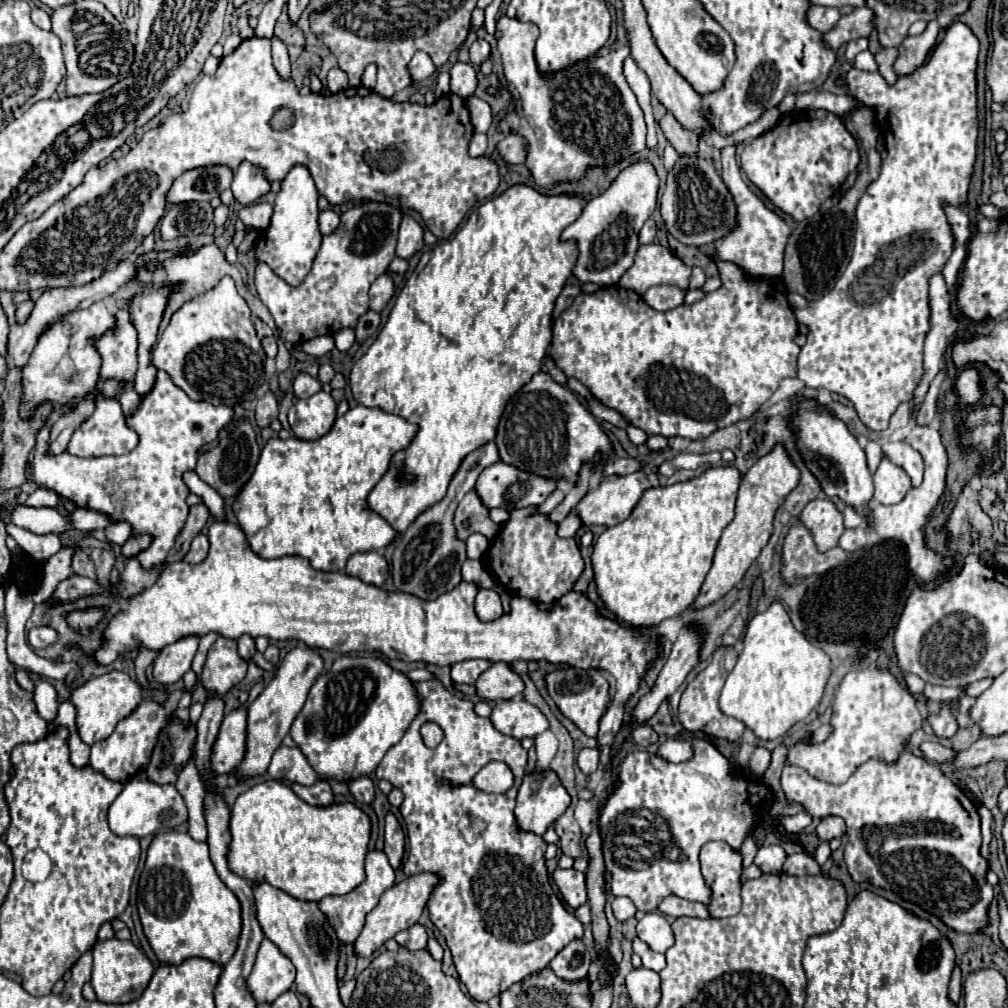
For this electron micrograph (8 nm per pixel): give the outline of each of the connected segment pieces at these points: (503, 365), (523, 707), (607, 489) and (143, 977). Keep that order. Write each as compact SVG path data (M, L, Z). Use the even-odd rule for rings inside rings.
M514 185L510 187L508 191L504 191L502 195L498 195L496 199L488 199L484 201L470 217L468 221L464 223L464 227L452 237L452 239L446 239L442 243L438 243L432 251L430 251L430 257L424 265L424 257L420 261L420 265L416 267L414 275L406 281L406 287L400 291L398 299L394 301L394 307L388 315L388 321L386 325L382 327L382 331L378 333L376 341L370 345L370 349L366 351L366 355L362 355L354 367L352 367L352 373L350 373L350 389L352 389L352 395L354 399L360 403L360 405L366 405L366 407L380 407L382 411L386 413L394 413L394 415L400 415L404 417L406 421L418 425L418 431L412 439L412 443L394 453L394 459L392 459L392 465L388 469L388 473L376 483L376 487L368 493L368 499L366 499L366 505L370 511L378 513L382 519L386 519L392 529L396 531L396 537L400 537L408 525L420 515L424 513L428 507L436 505L444 495L446 495L446 489L454 477L454 473L458 471L458 465L462 463L462 459L472 453L474 449L480 449L482 445L486 445L488 441L494 441L496 437L496 427L498 427L498 421L504 413L504 405L508 403L508 399L518 391L522 389L522 385L526 385L534 373L538 373L542 369L542 361L546 357L546 351L550 347L550 341L552 341L552 309L554 309L554 301L556 297L560 295L566 279L570 277L572 273L572 267L576 263L576 257L578 257L578 249L576 249L576 243L568 241L568 243L560 243L560 233L576 221L576 217L582 213L586 201L584 199L578 199L578 197L568 197L568 195L560 195L560 197L546 197L546 195L540 195L538 191L526 187L526 185ZM406 475L412 475L414 481L406 481Z
M520 697L498 701L490 713L490 721L500 733L516 739L536 737L548 729L548 719L540 709Z
M638 471L638 473L630 473L624 477L616 477L616 479L604 479L596 491L590 491L582 497L582 501L578 503L578 507L574 511L580 515L580 519L586 527L592 527L592 525L612 527L612 525L622 523L632 513L632 509L636 507L638 499L642 497L642 493L646 489L658 487L658 485L660 485L660 475L656 471L652 471L650 475L644 471Z
M120 939L98 941L94 945L92 953L94 953L92 987L96 991L98 1001L102 1001L102 1003L130 1003L144 993L144 989L154 973L154 967L148 961L148 957L132 941L120 941Z

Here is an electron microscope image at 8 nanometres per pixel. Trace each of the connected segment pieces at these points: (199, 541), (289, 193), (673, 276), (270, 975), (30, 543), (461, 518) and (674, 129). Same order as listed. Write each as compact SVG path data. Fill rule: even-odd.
M196 535L192 545L190 545L190 551L184 555L184 561L186 563L202 563L208 555L208 537L206 535Z
M294 165L288 175L282 179L280 183L280 193L276 195L276 203L274 203L274 215L272 215L272 221L270 221L270 227L260 235L258 243L256 243L256 259L258 261L264 261L272 267L272 271L282 277L286 283L290 285L298 285L306 273L310 271L312 267L312 261L320 249L320 241L322 241L322 235L318 231L318 215L320 215L320 209L318 209L318 191L316 191L316 185L314 185L314 179L308 171L306 165Z
M660 243L640 245L634 255L634 265L622 275L620 287L644 295L654 285L676 285L688 289L690 267L684 265L668 247Z
M264 939L246 985L256 1003L272 1003L278 995L292 987L294 975L296 969L292 961L282 955L270 939Z
M12 523L6 525L6 531L16 539L16 543L32 557L32 559L48 559L52 555L56 555L62 549L62 541L58 535L48 533L46 537L36 535L36 533L28 533L22 527L16 527Z
M476 491L466 493L466 497L460 501L454 515L454 527L456 527L456 537L460 541L466 541L468 535L476 531L482 531L482 535L486 535L492 541L498 533L498 525L490 519L488 509L482 505Z
M666 111L662 115L658 125L660 125L664 137L670 141L670 145L680 155L696 155L696 151L698 151L698 135L688 131L688 129L684 129L670 111Z

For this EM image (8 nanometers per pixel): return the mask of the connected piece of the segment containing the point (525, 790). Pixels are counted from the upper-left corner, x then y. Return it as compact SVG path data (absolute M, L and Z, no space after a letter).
M552 771L526 773L514 809L516 825L520 831L544 835L568 805L570 795Z

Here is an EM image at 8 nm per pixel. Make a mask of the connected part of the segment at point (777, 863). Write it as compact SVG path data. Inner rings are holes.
M764 845L758 849L754 863L762 873L782 873L782 865L786 861L786 853L780 845Z

